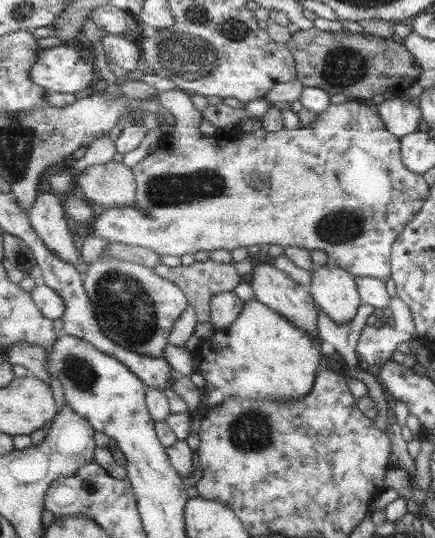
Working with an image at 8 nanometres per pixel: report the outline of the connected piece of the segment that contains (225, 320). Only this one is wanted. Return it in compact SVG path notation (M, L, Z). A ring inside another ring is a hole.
M233 291L216 294L210 302L210 323L216 330L231 327L244 311L246 302L241 300Z

